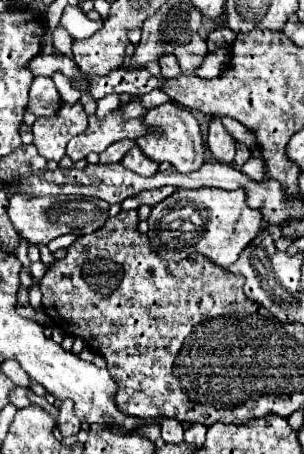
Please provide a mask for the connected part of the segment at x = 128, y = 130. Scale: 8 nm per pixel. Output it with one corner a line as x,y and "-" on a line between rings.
118,111
106,115
104,119
98,119
96,115
90,115
86,131
68,141
66,155
72,161
78,161
78,159
84,159
92,151
102,153
108,145
112,145
120,139
126,139
126,137
136,139
144,133
146,133
146,127
144,127
142,119
124,121

